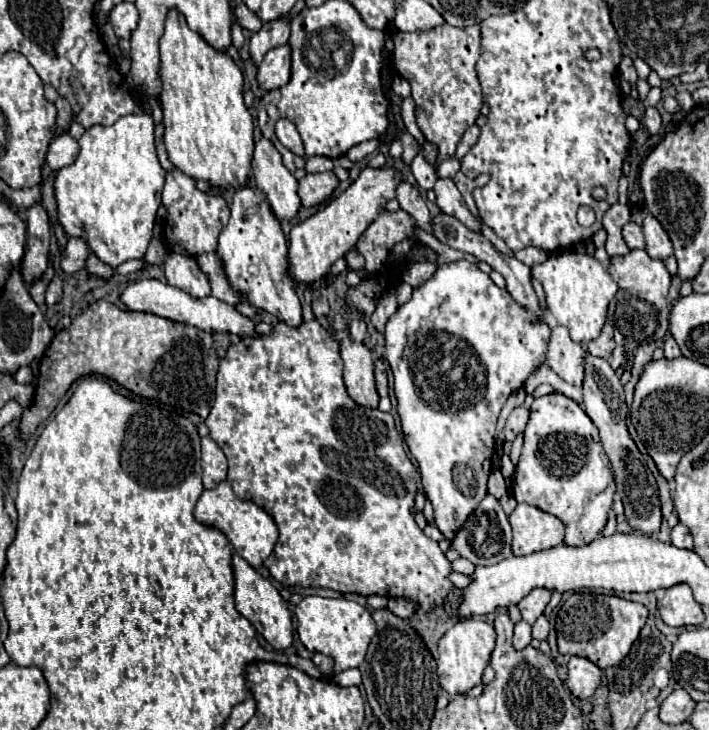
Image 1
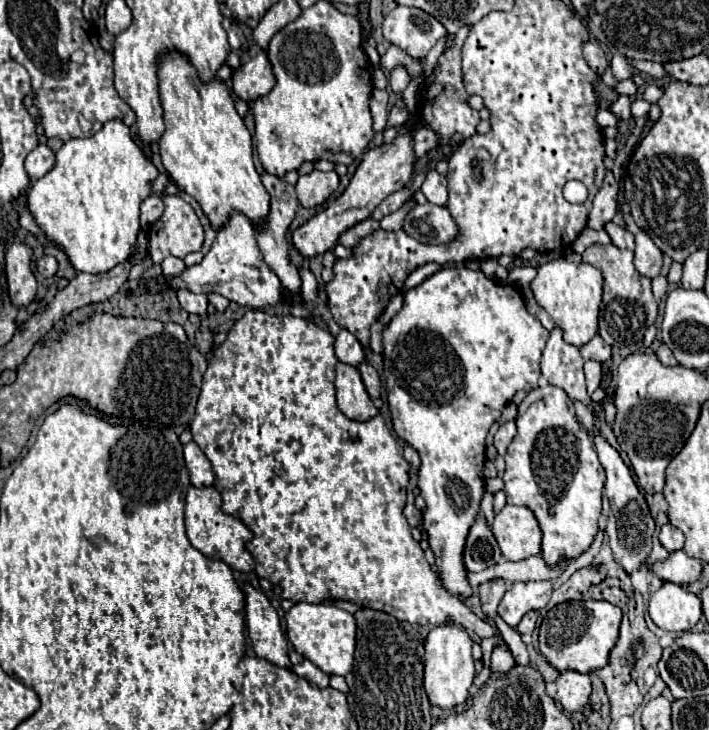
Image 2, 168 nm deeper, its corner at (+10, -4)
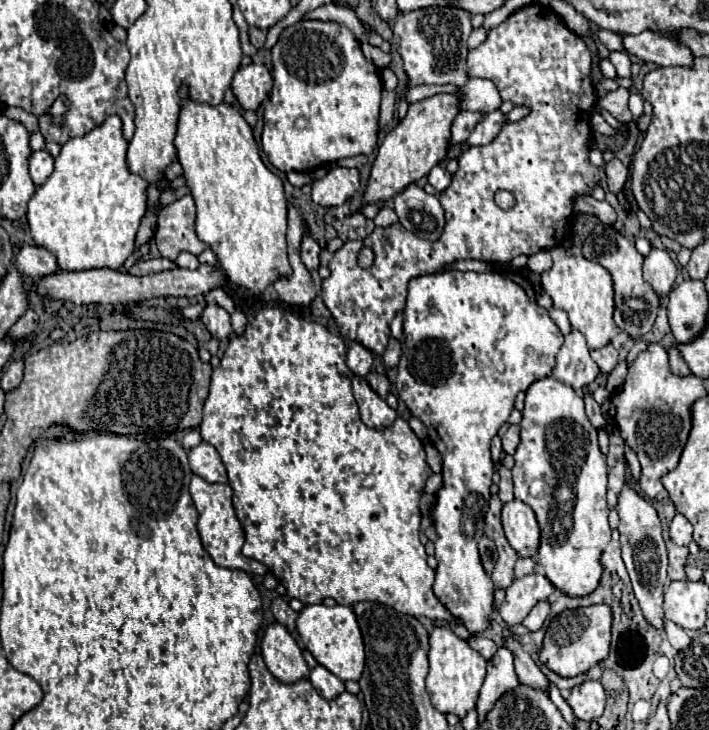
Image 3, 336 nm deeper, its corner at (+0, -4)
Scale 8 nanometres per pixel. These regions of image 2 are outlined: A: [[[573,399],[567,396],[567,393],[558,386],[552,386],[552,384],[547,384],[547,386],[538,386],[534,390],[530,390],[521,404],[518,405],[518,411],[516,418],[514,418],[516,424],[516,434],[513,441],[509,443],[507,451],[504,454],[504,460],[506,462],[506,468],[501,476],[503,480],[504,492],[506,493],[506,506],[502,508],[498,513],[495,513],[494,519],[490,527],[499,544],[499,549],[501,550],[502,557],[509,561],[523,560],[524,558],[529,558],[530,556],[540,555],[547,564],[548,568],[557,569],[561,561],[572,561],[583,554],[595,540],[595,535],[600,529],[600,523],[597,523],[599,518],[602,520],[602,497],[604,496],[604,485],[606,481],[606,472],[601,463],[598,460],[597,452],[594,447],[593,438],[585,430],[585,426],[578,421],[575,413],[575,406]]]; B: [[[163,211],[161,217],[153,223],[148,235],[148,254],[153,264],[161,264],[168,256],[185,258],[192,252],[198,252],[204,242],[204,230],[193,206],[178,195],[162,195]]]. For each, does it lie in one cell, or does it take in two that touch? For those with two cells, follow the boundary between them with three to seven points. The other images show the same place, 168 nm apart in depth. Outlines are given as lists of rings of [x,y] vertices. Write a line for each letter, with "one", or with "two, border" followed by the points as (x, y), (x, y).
A: two, border (506, 503), (524, 505), (533, 514), (541, 534), (540, 554)
B: one

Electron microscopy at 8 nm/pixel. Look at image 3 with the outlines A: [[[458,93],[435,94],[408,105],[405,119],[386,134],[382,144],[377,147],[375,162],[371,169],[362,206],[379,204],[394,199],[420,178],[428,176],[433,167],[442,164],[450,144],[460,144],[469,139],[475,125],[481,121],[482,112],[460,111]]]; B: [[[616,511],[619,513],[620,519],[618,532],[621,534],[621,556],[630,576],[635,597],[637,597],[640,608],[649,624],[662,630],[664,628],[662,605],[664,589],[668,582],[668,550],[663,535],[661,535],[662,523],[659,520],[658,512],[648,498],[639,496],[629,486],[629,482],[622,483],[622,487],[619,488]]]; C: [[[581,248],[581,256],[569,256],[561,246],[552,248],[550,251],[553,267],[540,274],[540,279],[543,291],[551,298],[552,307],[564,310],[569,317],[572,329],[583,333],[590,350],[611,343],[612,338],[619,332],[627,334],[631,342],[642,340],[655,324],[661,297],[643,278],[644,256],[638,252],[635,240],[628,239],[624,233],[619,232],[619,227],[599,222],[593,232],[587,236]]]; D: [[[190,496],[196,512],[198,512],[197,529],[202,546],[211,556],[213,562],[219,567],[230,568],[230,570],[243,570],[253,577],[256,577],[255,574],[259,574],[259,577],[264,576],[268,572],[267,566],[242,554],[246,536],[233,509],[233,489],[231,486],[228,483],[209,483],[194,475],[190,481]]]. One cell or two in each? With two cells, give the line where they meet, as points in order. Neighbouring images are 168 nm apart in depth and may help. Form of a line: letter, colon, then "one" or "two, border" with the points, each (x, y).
A: two, border (459, 110), (450, 123), (447, 138), (448, 144)
B: one
C: two, border (581, 255), (597, 261), (610, 275), (613, 284), (612, 320), (620, 331)
D: one

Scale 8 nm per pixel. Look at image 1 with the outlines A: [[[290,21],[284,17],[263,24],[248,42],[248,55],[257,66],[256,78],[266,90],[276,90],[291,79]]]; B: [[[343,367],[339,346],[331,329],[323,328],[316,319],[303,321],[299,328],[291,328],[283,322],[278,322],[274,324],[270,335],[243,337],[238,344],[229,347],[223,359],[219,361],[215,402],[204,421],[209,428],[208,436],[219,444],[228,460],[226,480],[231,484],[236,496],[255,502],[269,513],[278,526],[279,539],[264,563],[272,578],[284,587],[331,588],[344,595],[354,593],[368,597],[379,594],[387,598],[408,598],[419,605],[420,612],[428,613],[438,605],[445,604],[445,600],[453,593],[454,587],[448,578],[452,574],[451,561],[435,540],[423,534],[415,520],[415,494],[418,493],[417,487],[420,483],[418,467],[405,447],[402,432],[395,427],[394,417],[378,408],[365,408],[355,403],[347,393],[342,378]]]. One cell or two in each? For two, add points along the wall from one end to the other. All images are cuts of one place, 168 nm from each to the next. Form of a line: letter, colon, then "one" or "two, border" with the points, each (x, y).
A: two, border (287, 44), (284, 43), (273, 47), (262, 58), (258, 67)
B: one

